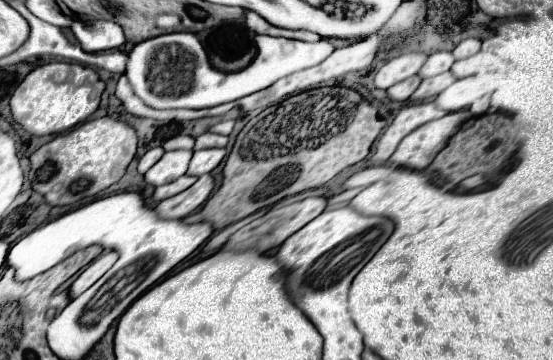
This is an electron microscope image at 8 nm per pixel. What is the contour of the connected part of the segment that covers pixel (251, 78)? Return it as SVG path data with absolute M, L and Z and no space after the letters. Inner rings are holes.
M179 32L179 34L163 34L157 38L149 38L143 40L139 44L133 46L133 50L129 52L129 60L127 60L127 68L125 68L125 76L133 88L133 92L151 108L157 110L167 110L167 108L213 108L225 102L233 102L237 98L255 94L259 90L269 88L271 84L275 84L279 78L285 78L293 72L317 66L319 62L323 62L335 48L331 40L319 40L319 42L299 42L299 40L287 40L287 38L273 38L273 36L255 36L255 44L257 44L257 56L255 60L239 70L239 72L221 72L215 70L209 62L209 56L203 48L203 44L199 42L197 34L193 32ZM169 46L177 46L183 52L193 56L193 62L197 62L197 68L201 68L201 80L191 80L191 84L177 84L177 86L169 86L163 84L163 76L159 66L159 52L163 48Z

